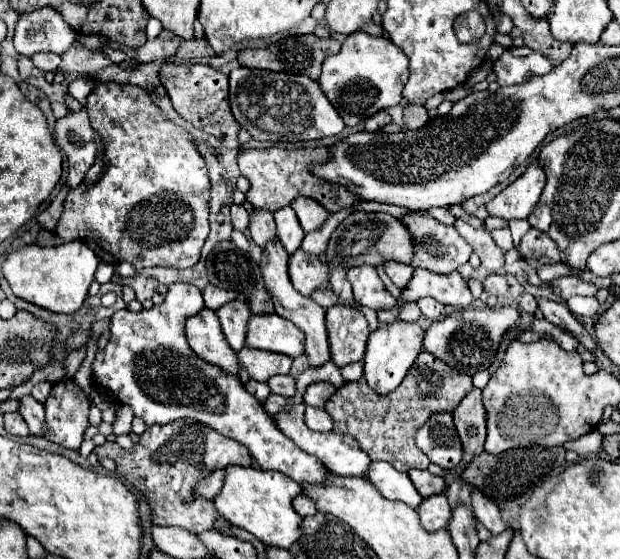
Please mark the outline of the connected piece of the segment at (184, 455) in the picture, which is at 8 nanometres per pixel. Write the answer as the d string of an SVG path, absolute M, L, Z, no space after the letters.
M176 419L166 425L148 425L130 449L120 449L118 445L106 441L104 445L98 445L94 449L94 455L98 459L110 457L116 461L116 475L146 497L154 525L180 527L188 529L190 533L212 529L218 517L212 501L192 495L194 485L212 471L224 469L226 465L252 465L248 449L242 447L238 441L228 439L208 425L190 419Z

